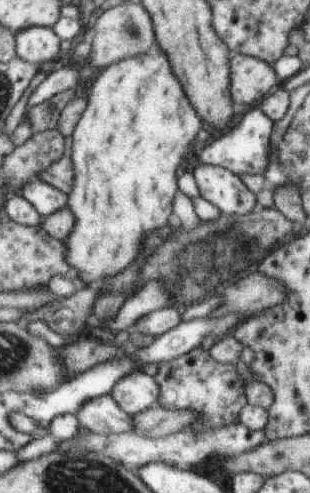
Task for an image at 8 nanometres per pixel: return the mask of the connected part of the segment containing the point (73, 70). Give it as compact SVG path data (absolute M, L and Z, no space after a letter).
M61 64L60 66L57 66L57 68L47 75L47 78L30 95L27 108L46 102L56 93L73 90L74 88L79 90L80 87L77 84L79 83L79 70L80 68L77 65Z

